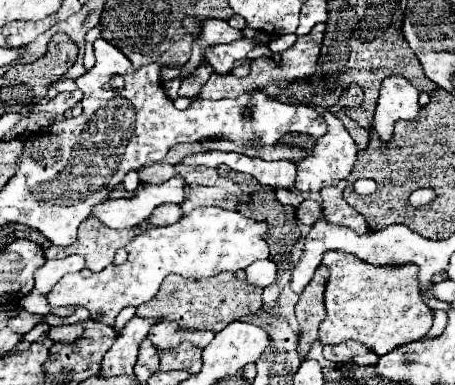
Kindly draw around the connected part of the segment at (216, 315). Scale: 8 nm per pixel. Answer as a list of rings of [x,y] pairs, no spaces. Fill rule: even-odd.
[[[243,271],[235,273],[219,273],[217,277],[209,277],[205,281],[189,281],[181,275],[167,275],[161,283],[159,293],[137,307],[137,317],[143,319],[157,319],[157,321],[177,321],[179,329],[211,329],[219,331],[227,323],[237,321],[245,315],[257,313],[261,309],[261,287],[249,285],[245,281]]]

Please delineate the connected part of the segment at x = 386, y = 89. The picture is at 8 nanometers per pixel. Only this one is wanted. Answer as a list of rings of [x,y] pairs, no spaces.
[[[391,75],[381,83],[377,111],[373,117],[373,129],[381,135],[391,133],[393,123],[399,119],[413,121],[421,113],[419,91],[411,87],[407,79]]]

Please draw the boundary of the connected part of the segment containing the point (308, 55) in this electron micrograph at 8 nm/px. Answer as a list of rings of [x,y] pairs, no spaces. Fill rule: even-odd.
[[[317,23],[311,33],[297,37],[297,41],[281,53],[281,75],[287,81],[305,79],[315,73],[315,65],[319,59],[319,49],[325,33],[325,23]]]

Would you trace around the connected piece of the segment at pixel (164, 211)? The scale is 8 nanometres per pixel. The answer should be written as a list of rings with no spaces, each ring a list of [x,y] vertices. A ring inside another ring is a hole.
[[[165,203],[165,205],[159,205],[151,213],[149,225],[169,225],[169,223],[179,221],[179,219],[181,219],[181,207],[173,205],[173,203]]]

